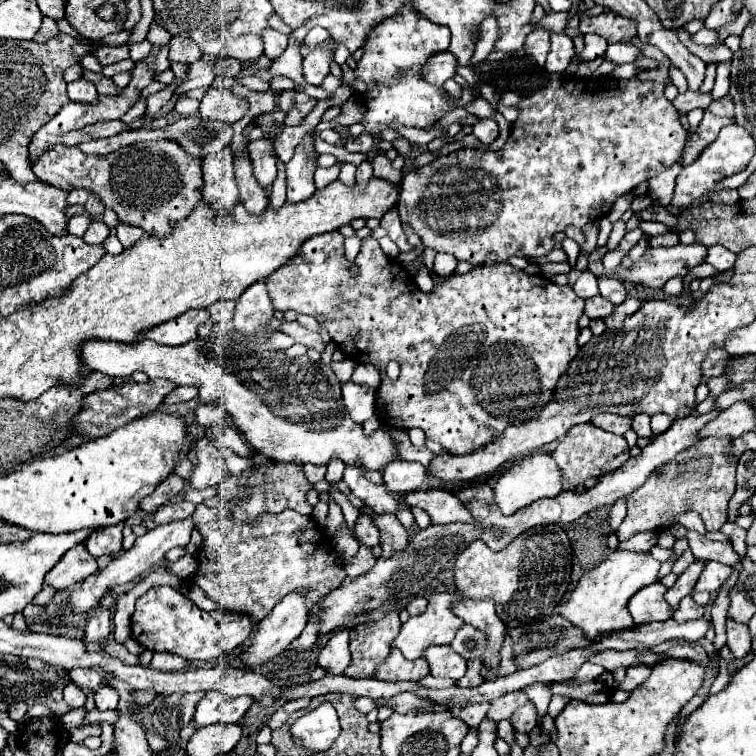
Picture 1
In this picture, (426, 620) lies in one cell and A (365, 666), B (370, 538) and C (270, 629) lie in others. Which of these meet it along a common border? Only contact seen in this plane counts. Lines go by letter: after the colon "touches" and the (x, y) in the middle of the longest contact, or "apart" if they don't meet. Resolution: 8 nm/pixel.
A: touches (395, 635)
B: apart
C: apart

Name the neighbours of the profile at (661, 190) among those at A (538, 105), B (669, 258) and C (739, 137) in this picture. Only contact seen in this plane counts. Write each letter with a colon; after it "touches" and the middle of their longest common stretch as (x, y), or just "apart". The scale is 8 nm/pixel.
A: touches (665, 170)
B: apart
C: touches (674, 184)

